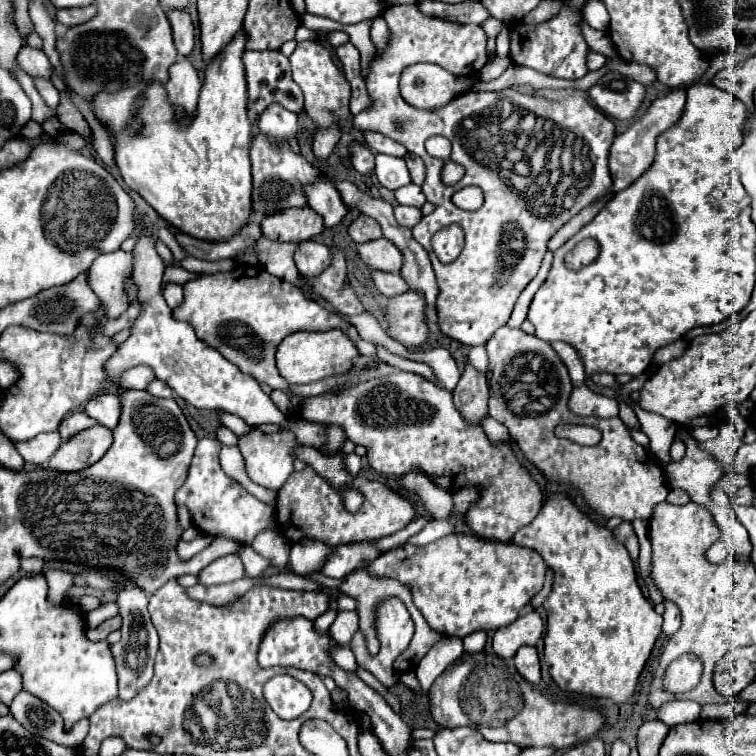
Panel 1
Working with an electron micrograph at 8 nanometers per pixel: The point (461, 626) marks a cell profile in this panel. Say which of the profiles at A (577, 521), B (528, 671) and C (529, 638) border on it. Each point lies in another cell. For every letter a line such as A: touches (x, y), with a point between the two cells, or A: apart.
A: touches (532, 549)
B: apart
C: touches (513, 620)

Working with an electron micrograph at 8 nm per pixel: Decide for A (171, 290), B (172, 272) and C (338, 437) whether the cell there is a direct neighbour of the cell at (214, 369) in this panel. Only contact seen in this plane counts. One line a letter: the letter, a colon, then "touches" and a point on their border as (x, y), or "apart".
A: touches (165, 300)
B: touches (162, 278)
C: touches (326, 437)

